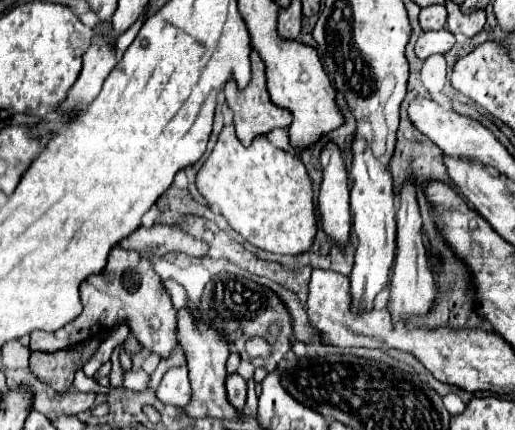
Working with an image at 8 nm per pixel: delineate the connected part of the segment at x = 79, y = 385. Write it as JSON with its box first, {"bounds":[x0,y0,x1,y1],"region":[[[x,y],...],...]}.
{"bounds":[73,369,112,394],"region":[[[82,369],[76,371],[73,384],[81,392],[93,391],[95,393],[107,394],[112,390],[109,386],[101,386],[93,378],[86,377]]]}

